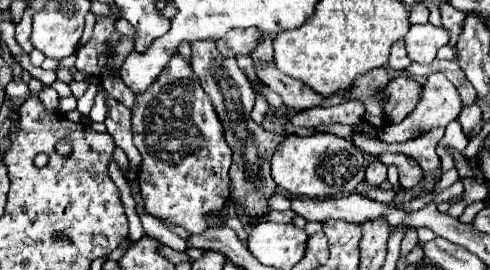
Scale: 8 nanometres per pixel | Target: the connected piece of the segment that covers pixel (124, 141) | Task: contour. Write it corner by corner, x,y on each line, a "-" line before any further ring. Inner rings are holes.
106,96
106,106
110,108
110,110
108,110
108,116
106,116
106,122
104,122
104,124
106,124
106,130
112,134
116,146
126,152
126,156
128,156
128,160
130,160
130,168
132,168
134,172
140,172
140,152
138,152
136,146
132,144
132,122
130,122
132,116
130,116
130,110
128,110
124,104
120,104
118,100
110,98
110,96

